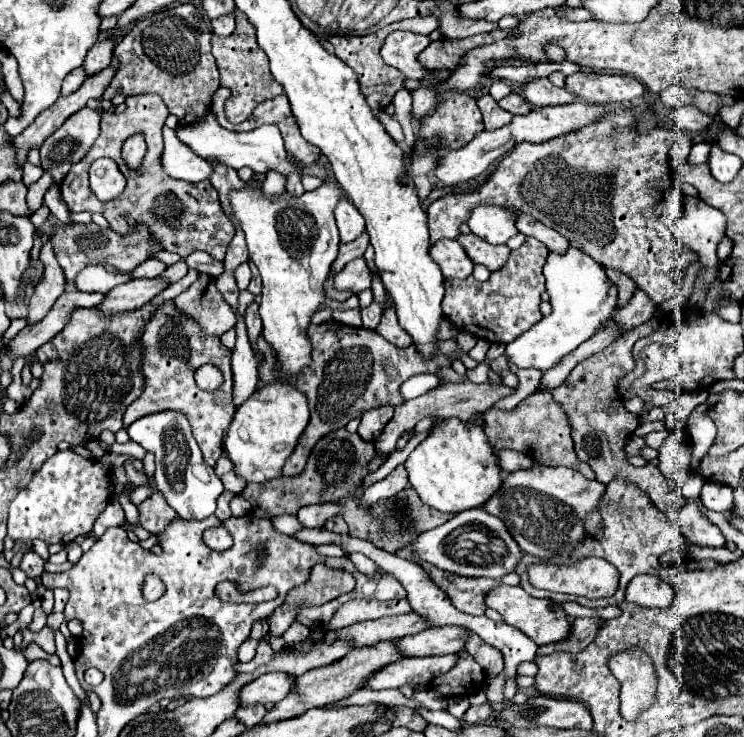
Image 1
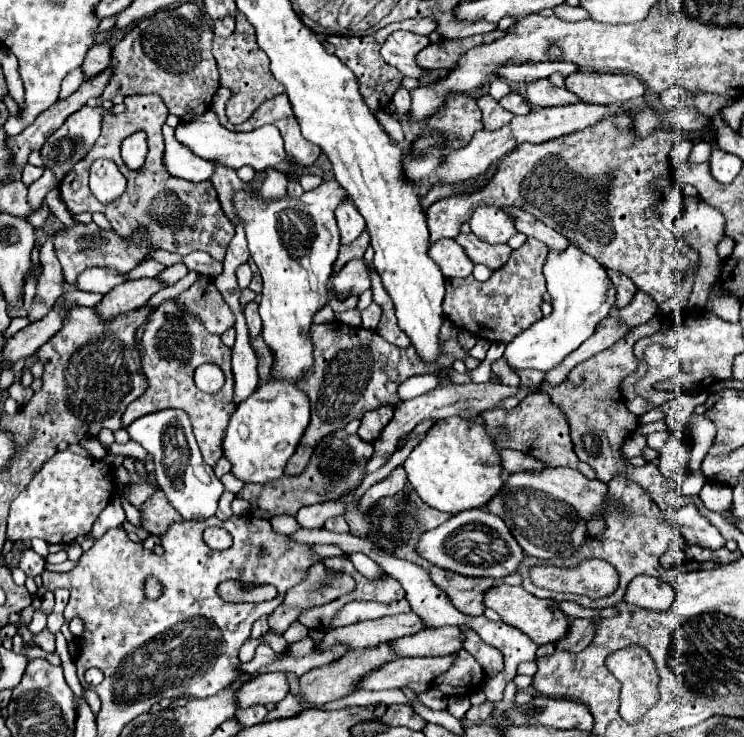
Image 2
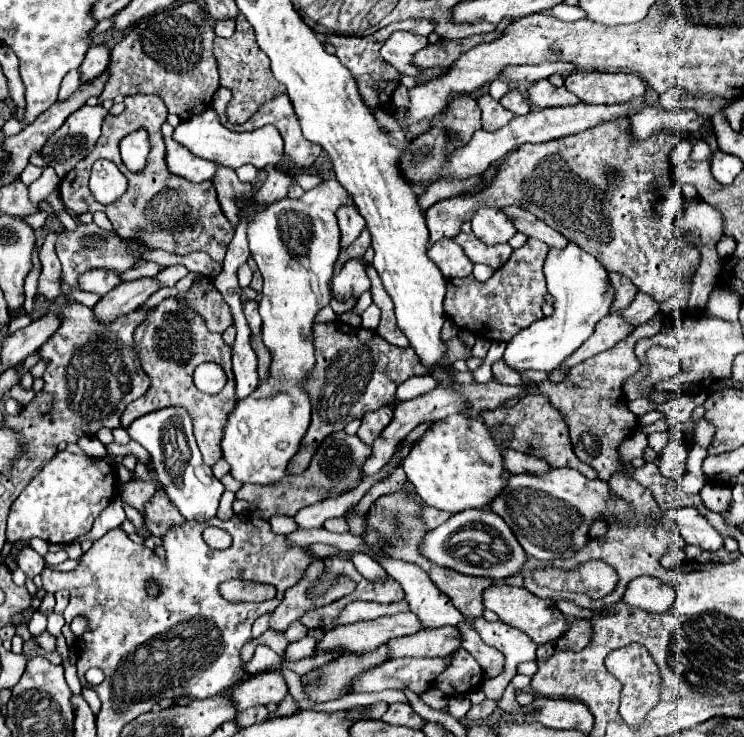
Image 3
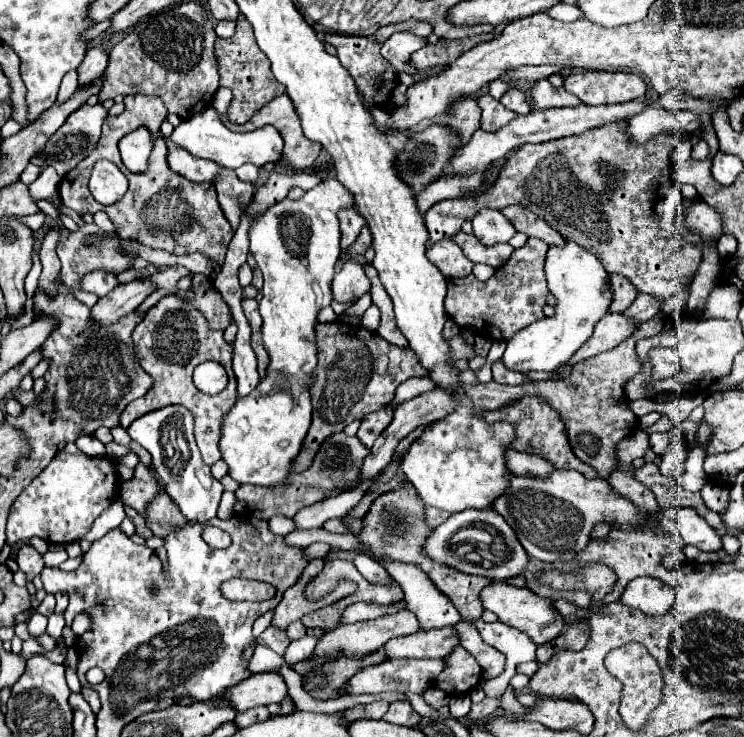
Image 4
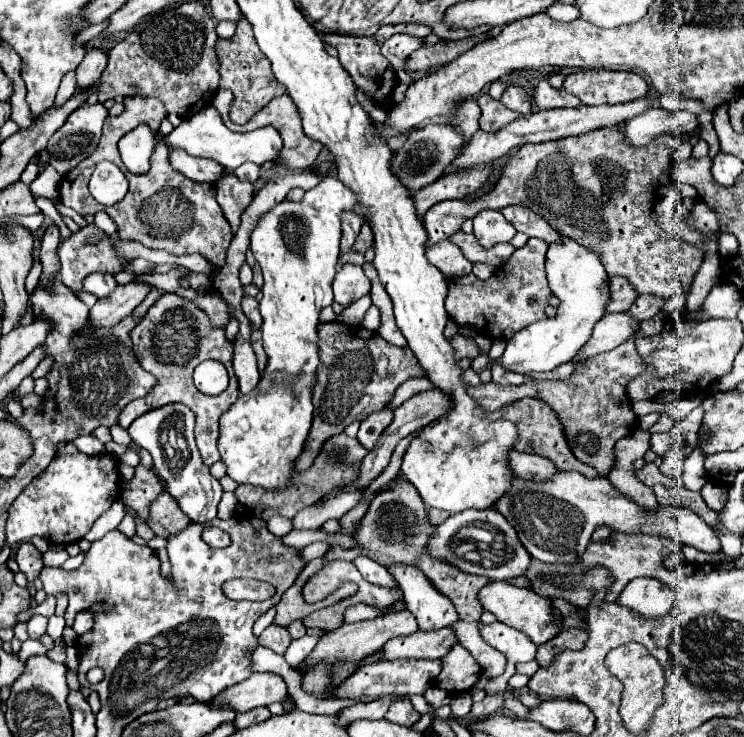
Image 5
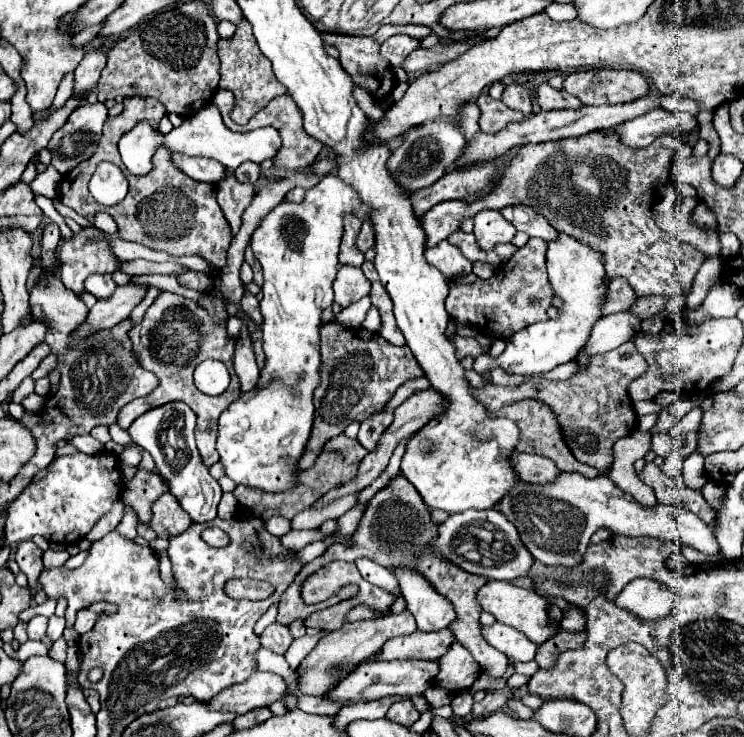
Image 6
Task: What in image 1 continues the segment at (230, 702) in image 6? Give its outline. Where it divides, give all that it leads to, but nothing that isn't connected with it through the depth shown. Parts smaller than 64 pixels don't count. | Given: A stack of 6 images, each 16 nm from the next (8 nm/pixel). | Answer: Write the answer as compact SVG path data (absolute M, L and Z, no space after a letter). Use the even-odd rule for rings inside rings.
M272 672L256 678L240 690L240 706L280 702L292 688L292 676L284 672Z

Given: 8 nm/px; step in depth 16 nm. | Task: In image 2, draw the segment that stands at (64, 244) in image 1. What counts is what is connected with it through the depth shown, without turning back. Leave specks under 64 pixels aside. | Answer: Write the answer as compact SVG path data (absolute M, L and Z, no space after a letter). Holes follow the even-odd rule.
M94 222L76 224L74 228L62 226L54 232L54 252L60 260L60 266L64 268L64 278L68 284L76 284L76 276L88 266L110 266L110 268L116 268L122 274L126 274L126 272L134 270L140 262L144 262L152 250L158 250L158 248L148 244L144 228L136 230L128 238L118 236L112 230L102 230Z

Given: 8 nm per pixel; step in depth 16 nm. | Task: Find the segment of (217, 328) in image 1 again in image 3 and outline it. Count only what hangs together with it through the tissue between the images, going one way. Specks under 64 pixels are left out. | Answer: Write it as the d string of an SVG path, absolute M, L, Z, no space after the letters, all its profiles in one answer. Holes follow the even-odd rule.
M202 278L200 282L192 284L192 288L178 296L178 300L200 314L210 332L222 334L228 326L234 324L234 316L228 304L222 300L222 294L214 288L214 282L210 278Z

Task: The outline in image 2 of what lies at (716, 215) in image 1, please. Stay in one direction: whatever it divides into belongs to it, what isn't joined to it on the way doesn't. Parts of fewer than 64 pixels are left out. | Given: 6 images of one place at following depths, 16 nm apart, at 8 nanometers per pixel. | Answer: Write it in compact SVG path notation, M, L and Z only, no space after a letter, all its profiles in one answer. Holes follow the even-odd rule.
M686 198L682 200L682 216L676 220L674 228L672 228L672 234L676 236L676 240L680 240L682 244L686 244L688 248L696 250L700 254L700 268L696 272L696 280L694 280L694 288L692 288L692 294L688 298L688 306L690 308L700 308L706 304L706 298L710 294L710 288L716 280L716 274L720 270L720 258L716 254L716 246L718 242L724 238L724 216L720 210L708 206L704 200L700 198Z

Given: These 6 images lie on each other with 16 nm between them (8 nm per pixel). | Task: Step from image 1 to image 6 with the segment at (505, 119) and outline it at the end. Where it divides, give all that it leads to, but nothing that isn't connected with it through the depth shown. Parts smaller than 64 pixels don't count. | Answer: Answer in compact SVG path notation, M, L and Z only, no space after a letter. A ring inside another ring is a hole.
M482 94L482 96L476 100L476 104L478 104L480 110L482 110L480 130L482 130L482 132L488 132L488 134L496 134L498 130L502 130L504 126L508 126L510 122L516 122L516 120L522 120L522 118L524 118L524 114L506 108L500 100L490 98L488 94Z

